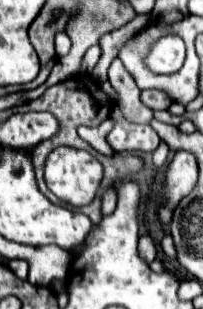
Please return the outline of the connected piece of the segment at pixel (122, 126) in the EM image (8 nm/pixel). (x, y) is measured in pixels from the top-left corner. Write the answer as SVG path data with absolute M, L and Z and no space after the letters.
M114 106L110 110L110 120L114 122L114 128L108 134L110 148L120 154L122 150L142 150L142 152L154 152L160 144L160 138L148 124L136 124L126 120L120 114L120 108Z

